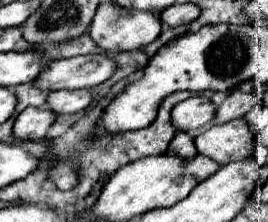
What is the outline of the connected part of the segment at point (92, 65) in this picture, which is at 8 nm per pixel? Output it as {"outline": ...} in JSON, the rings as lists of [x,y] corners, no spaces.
{"outline":[[[84,55],[52,61],[36,79],[34,85],[46,91],[60,89],[90,89],[114,73],[112,59],[108,55]]]}

